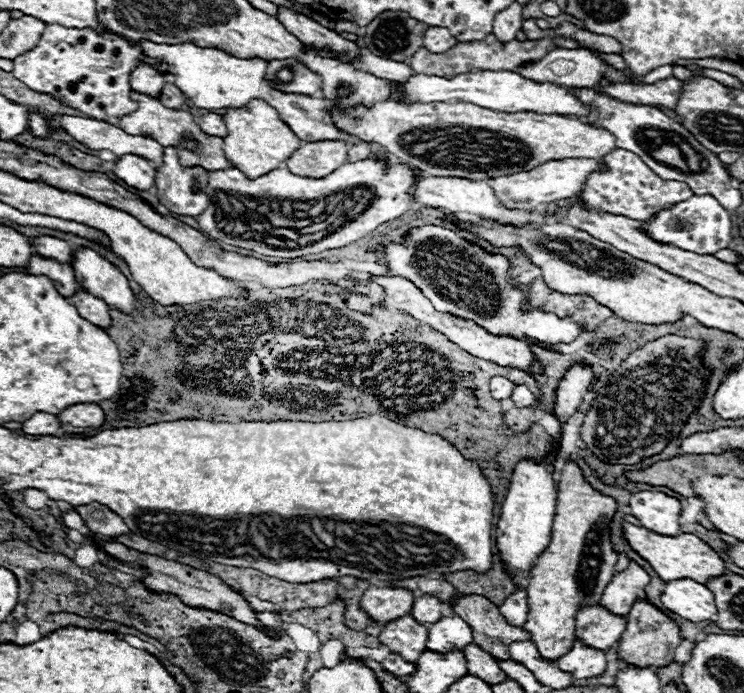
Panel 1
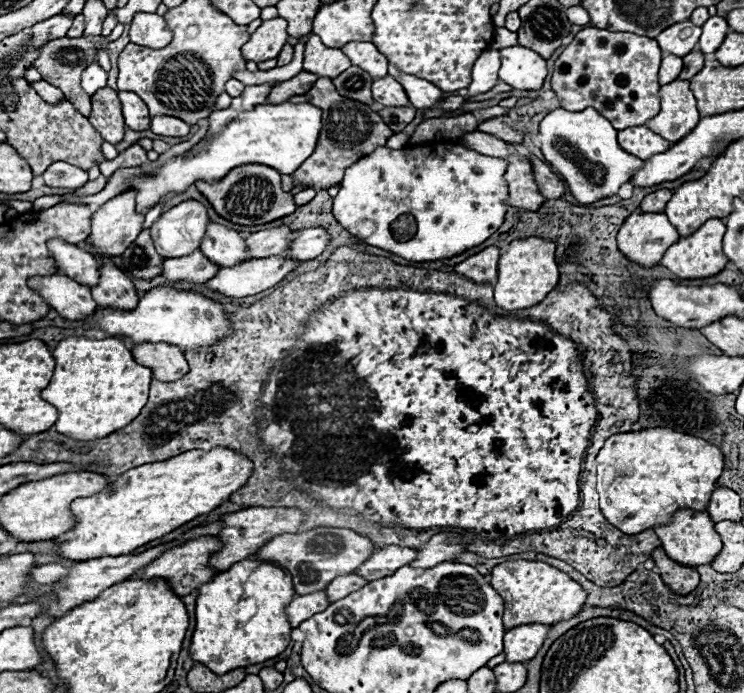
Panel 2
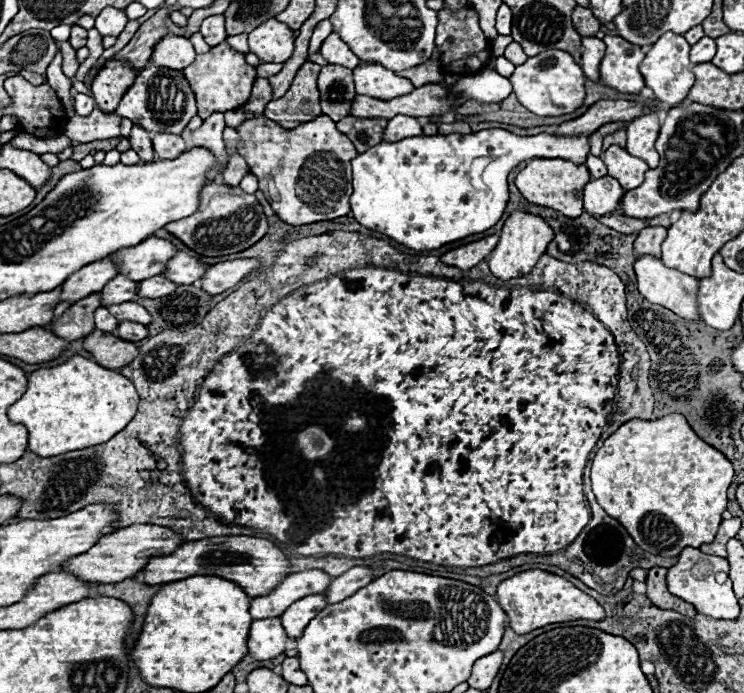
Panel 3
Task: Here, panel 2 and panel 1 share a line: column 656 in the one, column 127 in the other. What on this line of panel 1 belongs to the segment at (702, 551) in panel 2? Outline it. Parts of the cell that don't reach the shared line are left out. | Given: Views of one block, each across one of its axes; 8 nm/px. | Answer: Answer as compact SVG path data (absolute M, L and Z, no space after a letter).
M90 502L90 504L84 504L84 506L72 506L72 510L82 516L84 524L94 534L104 534L104 536L110 536L110 538L130 534L130 528L126 526L126 522L104 504Z

